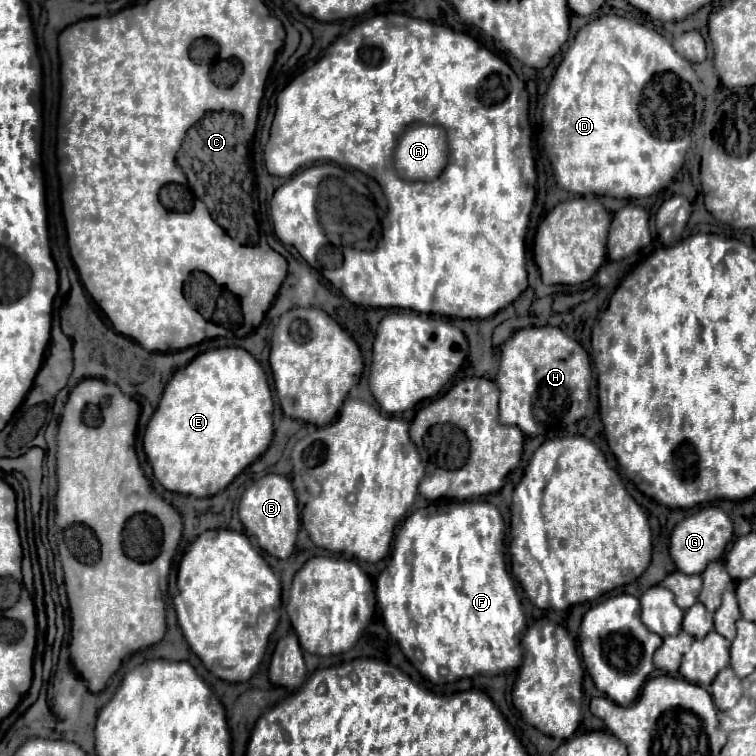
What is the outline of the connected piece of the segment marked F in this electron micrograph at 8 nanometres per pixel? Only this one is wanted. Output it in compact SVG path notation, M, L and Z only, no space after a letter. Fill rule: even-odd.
M438 500L438 502L432 502L428 508L420 508L420 510L412 512L404 520L404 524L398 528L388 566L376 580L376 600L382 610L383 623L388 628L389 634L392 634L392 638L400 644L404 656L414 664L414 668L430 682L448 684L448 682L454 682L454 680L466 678L466 676L478 676L478 674L496 676L506 670L516 670L521 665L521 638L522 631L526 628L526 618L524 618L522 604L516 594L514 582L506 570L506 560L504 560L502 550L504 550L504 520L502 520L498 508L486 501Z

